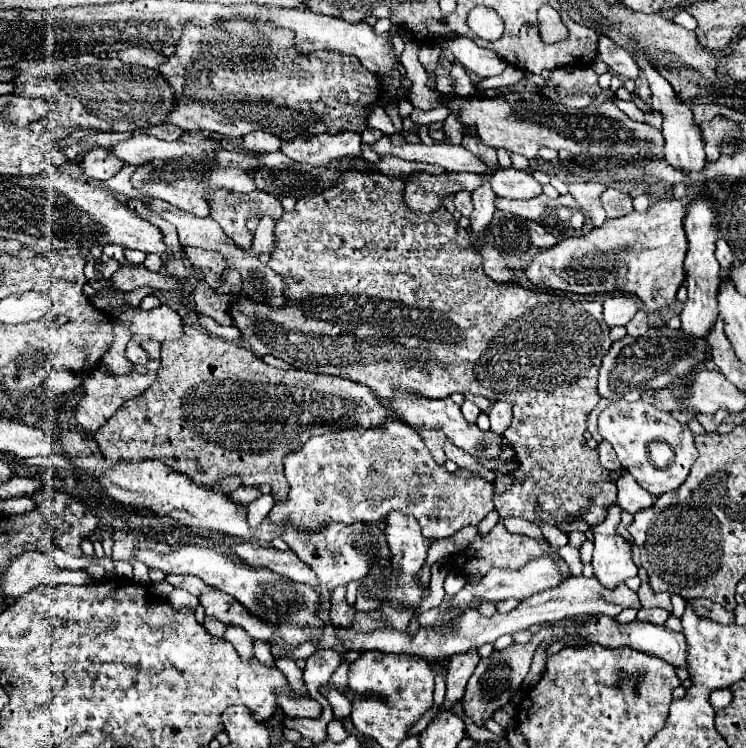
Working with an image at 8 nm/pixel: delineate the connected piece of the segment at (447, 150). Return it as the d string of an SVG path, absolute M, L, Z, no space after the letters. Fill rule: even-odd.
M431 130L429 136L431 136L433 144L403 144L403 146L393 146L391 140L387 136L383 136L379 142L373 144L373 150L379 156L395 154L403 160L437 164L451 172L483 174L487 170L487 164L481 158L473 156L469 150L465 150L461 144L447 142L447 136L443 130Z

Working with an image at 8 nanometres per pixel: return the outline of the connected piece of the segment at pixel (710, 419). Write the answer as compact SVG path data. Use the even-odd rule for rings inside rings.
M723 410L723 412L715 412L715 414L711 414L711 416L709 416L709 414L699 414L697 420L703 424L705 432L713 432L713 430L715 430L715 424L717 424L719 420L723 420L727 414L729 414L729 412L725 412L725 410Z

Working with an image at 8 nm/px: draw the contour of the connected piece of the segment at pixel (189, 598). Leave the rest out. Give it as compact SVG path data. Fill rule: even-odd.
M173 590L169 596L167 596L167 602L175 608L197 608L197 598L185 590Z

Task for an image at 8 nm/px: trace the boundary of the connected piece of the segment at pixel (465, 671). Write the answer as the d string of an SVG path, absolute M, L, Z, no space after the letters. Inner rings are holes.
M467 650L463 654L453 654L449 658L449 668L447 668L447 696L445 696L445 704L443 704L441 710L449 710L449 706L453 702L461 700L461 696L465 692L465 684L467 684L469 676L473 674L477 662L479 662L477 650Z

